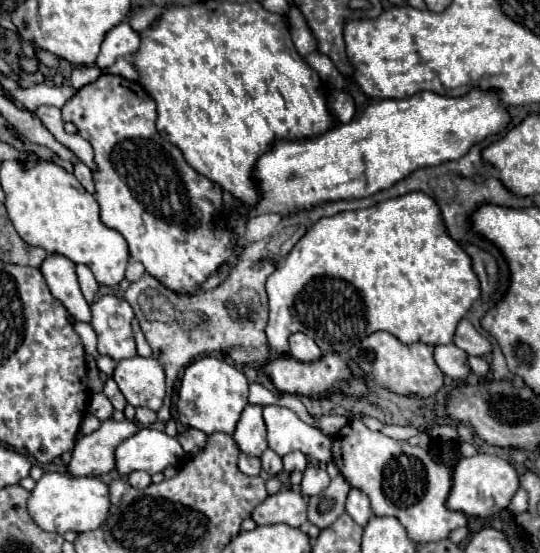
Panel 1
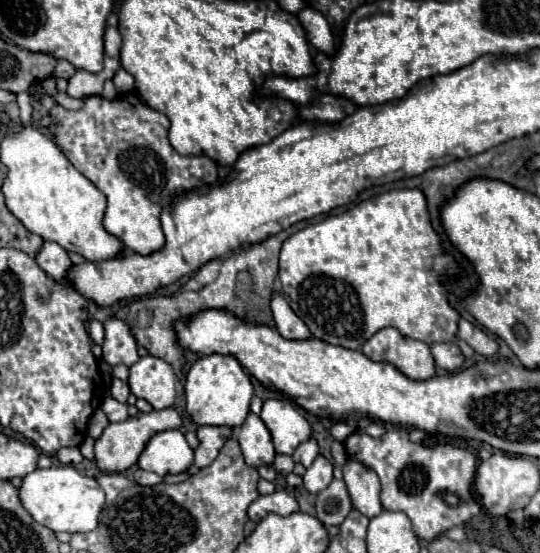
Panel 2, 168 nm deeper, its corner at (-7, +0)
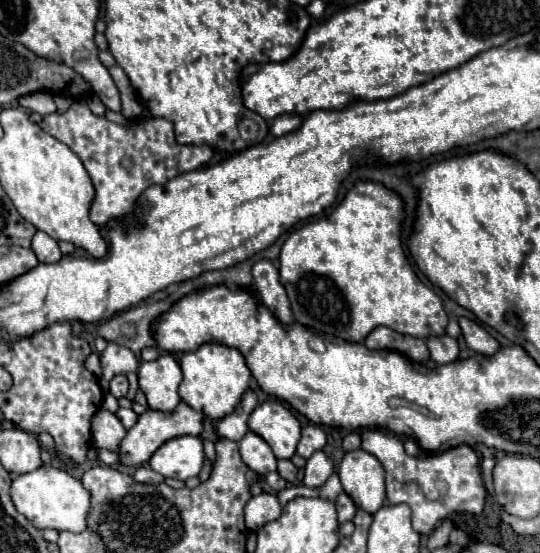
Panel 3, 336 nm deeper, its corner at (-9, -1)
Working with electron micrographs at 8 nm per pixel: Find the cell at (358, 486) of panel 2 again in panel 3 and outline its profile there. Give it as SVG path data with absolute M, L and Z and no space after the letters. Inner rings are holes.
M362 448L346 452L344 460L340 462L338 476L344 492L354 500L358 508L374 514L378 508L384 506L384 468L376 456L368 454Z

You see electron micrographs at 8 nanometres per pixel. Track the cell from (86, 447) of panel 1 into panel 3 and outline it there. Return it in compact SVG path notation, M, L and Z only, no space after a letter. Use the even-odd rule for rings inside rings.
M180 402L174 412L158 412L158 410L146 410L140 414L134 428L128 430L126 438L120 444L120 460L128 466L140 466L150 460L150 456L166 442L178 436L198 436L204 430L204 414L190 408L186 402Z

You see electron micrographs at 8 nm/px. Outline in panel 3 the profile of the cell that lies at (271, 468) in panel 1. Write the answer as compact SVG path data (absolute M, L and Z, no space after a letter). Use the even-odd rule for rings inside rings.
M278 460L278 474L286 480L286 482L290 482L290 484L296 484L298 482L298 468L290 462L290 460Z

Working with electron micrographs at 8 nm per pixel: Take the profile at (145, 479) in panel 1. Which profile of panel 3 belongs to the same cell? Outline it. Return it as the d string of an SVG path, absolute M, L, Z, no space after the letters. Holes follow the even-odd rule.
M140 466L134 474L134 480L142 482L142 484L160 484L160 482L164 482L164 476L160 476L158 472L154 472L148 466Z

